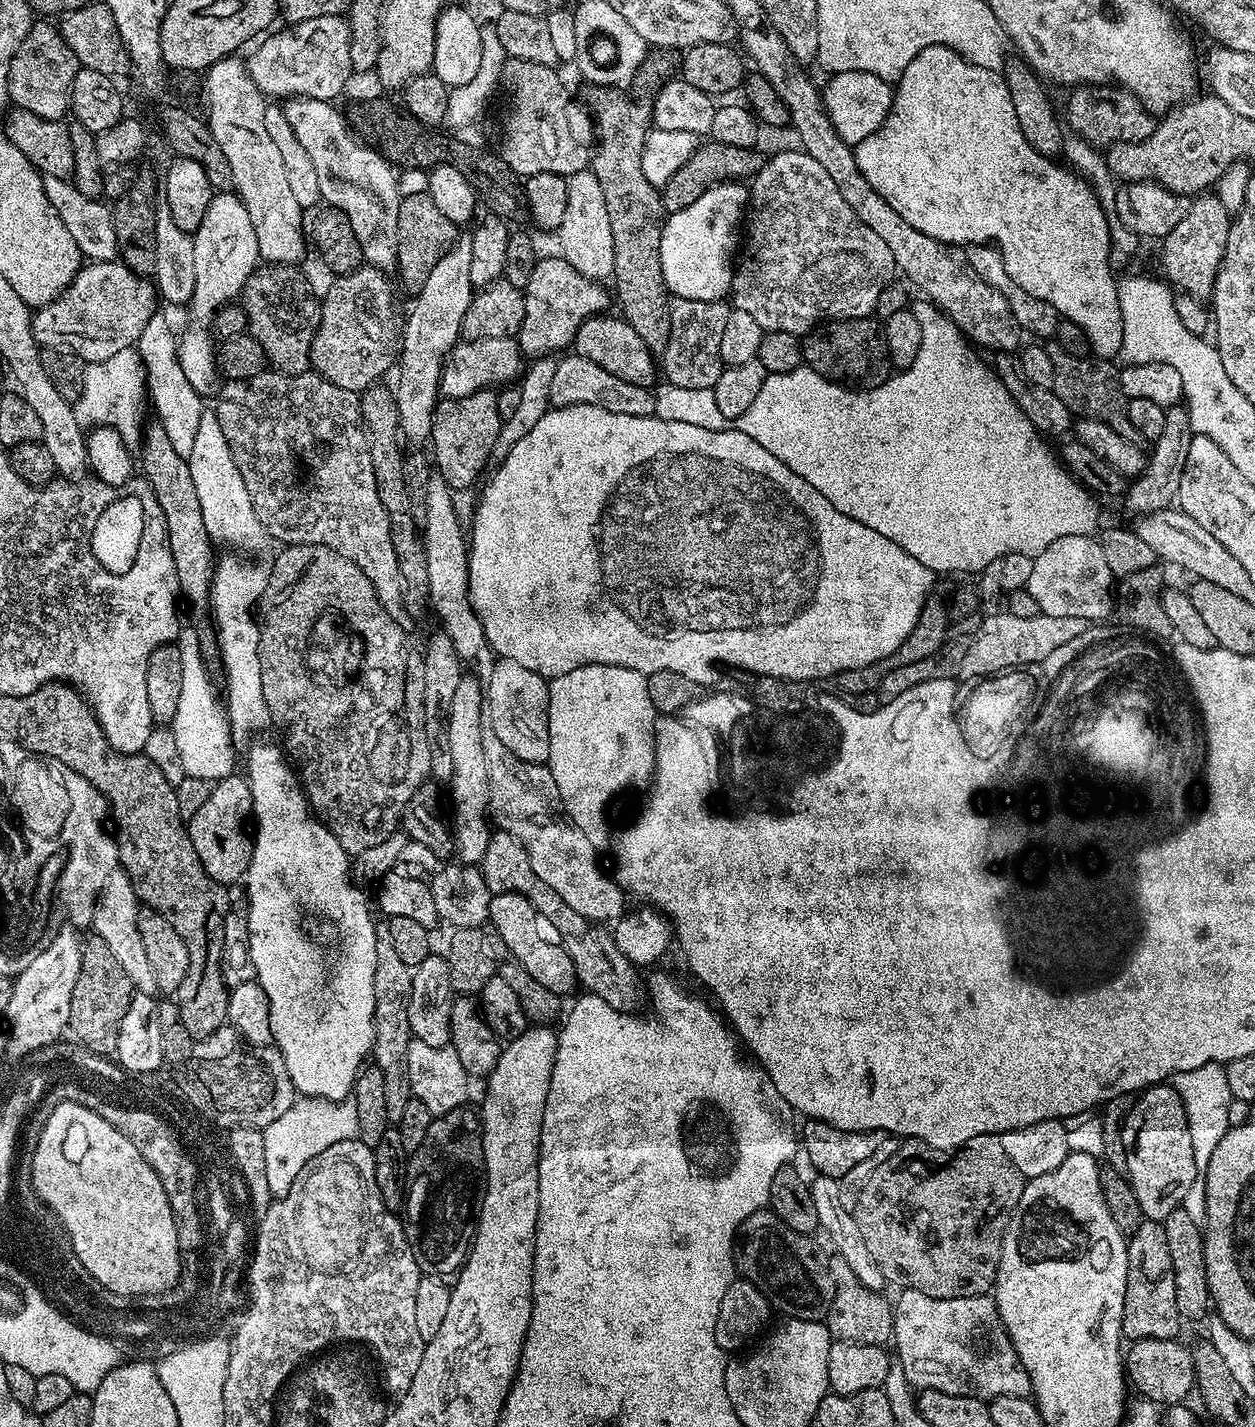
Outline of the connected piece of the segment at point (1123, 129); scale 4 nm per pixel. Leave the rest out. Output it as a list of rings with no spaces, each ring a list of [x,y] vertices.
[[[1076,86],[1068,96],[1064,116],[1073,133],[1100,150],[1107,150],[1113,144],[1138,142],[1150,138],[1158,120],[1153,113],[1142,106],[1142,102],[1132,92],[1119,86]]]

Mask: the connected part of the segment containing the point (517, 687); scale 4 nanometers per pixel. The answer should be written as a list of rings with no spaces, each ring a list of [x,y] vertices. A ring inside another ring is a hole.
[[[497,659],[486,678],[486,720],[498,734],[502,746],[522,762],[547,764],[550,754],[548,733],[548,685],[543,676],[518,666],[513,660]]]

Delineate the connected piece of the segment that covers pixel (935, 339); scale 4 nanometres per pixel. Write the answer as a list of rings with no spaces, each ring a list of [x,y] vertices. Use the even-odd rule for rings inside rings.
[[[919,299],[911,301],[910,310],[914,318],[918,318],[918,326],[922,326],[922,346],[918,346],[918,358],[914,358],[911,366],[889,375],[886,383],[878,385],[877,388],[867,390],[857,390],[843,383],[827,380],[825,376],[807,366],[795,368],[786,374],[769,374],[762,382],[762,390],[758,390],[758,398],[750,402],[746,414],[742,414],[734,421],[735,431],[754,438],[758,446],[766,446],[770,454],[777,456],[786,467],[797,472],[806,482],[810,482],[810,486],[814,486],[814,490],[822,493],[835,508],[842,510],[842,514],[870,526],[870,530],[878,530],[878,534],[902,546],[906,554],[918,558],[918,562],[922,562],[922,566],[926,566],[933,574],[976,574],[990,562],[1005,556],[1007,552],[1021,552],[1035,558],[1042,554],[1042,550],[1046,550],[1046,546],[1050,546],[1050,542],[1058,538],[1092,536],[1101,527],[1100,508],[1096,505],[1097,497],[1068,472],[1053,451],[1051,453],[1048,450],[1041,433],[1037,432],[1030,419],[1013,402],[1009,391],[1003,386],[995,371],[968,353],[969,343],[951,318],[940,311],[931,300]]]

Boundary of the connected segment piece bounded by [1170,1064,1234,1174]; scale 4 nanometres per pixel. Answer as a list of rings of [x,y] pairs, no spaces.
[[[1207,1064],[1198,1066],[1198,1070],[1182,1070],[1178,1074],[1174,1074],[1170,1078],[1170,1083],[1178,1094],[1178,1098],[1182,1098],[1182,1106],[1186,1110],[1186,1122],[1190,1126],[1190,1143],[1194,1145],[1194,1166],[1197,1173],[1203,1174],[1210,1162],[1210,1156],[1214,1154],[1214,1148],[1218,1146],[1218,1142],[1222,1142],[1222,1138],[1230,1127],[1228,1111],[1234,1107],[1234,1101],[1230,1094],[1230,1082],[1226,1082],[1226,1074],[1221,1065]]]

